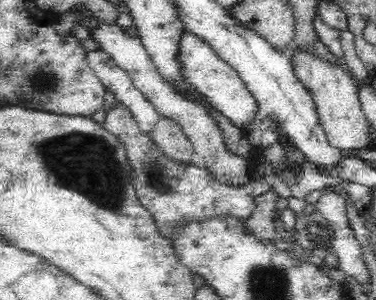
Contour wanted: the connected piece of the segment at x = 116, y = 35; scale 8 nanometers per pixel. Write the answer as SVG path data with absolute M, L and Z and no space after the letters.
M108 25L98 26L93 29L93 34L95 35L93 40L99 43L100 49L110 55L110 58L127 73L130 81L134 84L134 88L140 91L149 103L154 105L155 111L162 118L170 119L182 128L193 145L195 156L199 156L204 164L208 165L208 171L214 176L214 179L222 183L229 182L233 185L239 183L240 186L243 186L244 182L247 181L247 175L251 177L252 172L247 168L247 163L240 156L232 156L232 154L226 152L224 138L222 138L220 130L216 128L214 120L206 116L206 112L201 107L191 105L188 99L183 99L183 97L177 95L166 82L160 80L160 75L157 75L154 65L147 58L140 44L140 39L127 37L118 25L112 25L112 27Z

